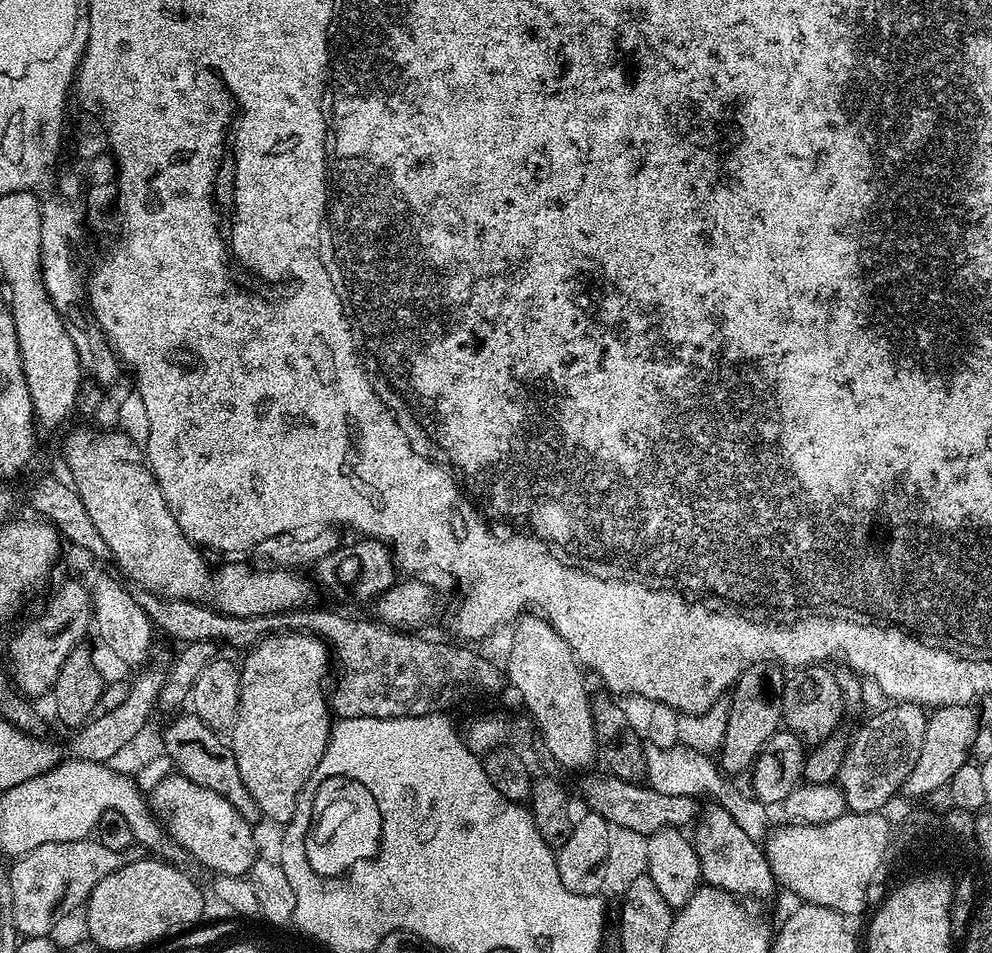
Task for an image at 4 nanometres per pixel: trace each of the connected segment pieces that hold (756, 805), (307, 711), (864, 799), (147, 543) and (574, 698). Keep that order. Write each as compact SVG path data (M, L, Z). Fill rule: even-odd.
M683 746L673 748L644 748L646 762L646 784L661 794L686 795L695 798L710 796L717 805L725 808L736 821L739 821L743 833L747 837L763 841L770 831L768 824L769 805L763 804L752 794L743 792L736 780L729 778L721 771L719 763L711 755L699 753Z
M284 631L265 636L247 655L240 668L240 705L230 729L230 747L238 762L238 774L242 774L242 782L259 806L261 817L269 816L279 826L287 826L300 792L314 774L318 762L322 762L322 754L326 754L332 733L334 716L326 688L324 690L330 648L318 635Z
M893 703L888 709L873 713L854 740L847 747L846 756L838 777L838 786L844 795L845 807L856 813L872 813L883 811L884 806L904 787L910 772L914 769L924 743L927 711L919 704Z
M121 431L117 436L105 437L103 440L96 439L94 442L90 442L89 439L80 437L79 442L72 443L71 447L68 448L68 456L71 457L72 468L75 469L76 473L76 479L73 481L76 497L80 499L82 506L86 506L86 514L90 514L90 522L94 522L94 527L97 528L98 534L102 534L102 542L106 542L111 559L113 561L116 559L117 566L120 567L130 579L132 579L131 583L135 585L135 587L145 588L146 591L153 592L158 596L163 596L167 600L190 600L195 604L207 605L209 608L215 609L222 615L237 616L238 618L254 618L255 616L274 615L285 611L303 609L311 603L309 601L312 598L312 588L314 589L313 583L309 577L307 579L304 576L306 575L305 573L295 569L262 568L259 566L251 566L252 568L247 568L244 564L224 564L217 570L217 572L211 572L211 570L208 569L207 562L204 561L205 553L201 551L197 545L192 543L191 538L182 530L182 526L178 526L178 522L174 518L174 514L170 510L170 506L166 502L162 490L158 486L158 482L154 478L151 468L148 466L145 453L141 451L138 444L135 444L135 442L128 437L128 434Z
M539 614L521 615L514 627L516 633L512 636L512 649L508 652L508 666L506 665L507 683L521 691L523 707L528 707L529 714L536 719L540 736L544 739L549 754L564 768L591 769L591 764L598 760L598 741L595 720L592 717L592 701L588 688L584 685L585 673L580 661L576 659L576 653L562 638L562 634L558 634L558 630Z

